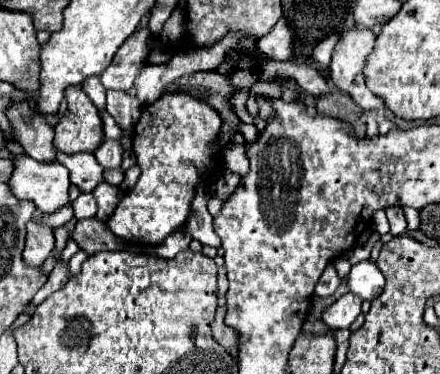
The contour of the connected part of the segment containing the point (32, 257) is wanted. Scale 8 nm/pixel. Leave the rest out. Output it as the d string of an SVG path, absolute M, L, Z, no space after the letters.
M30 220L28 224L28 236L26 236L26 248L24 248L24 262L32 268L40 268L46 258L50 256L50 252L54 250L54 234L52 228L42 226L34 220Z

